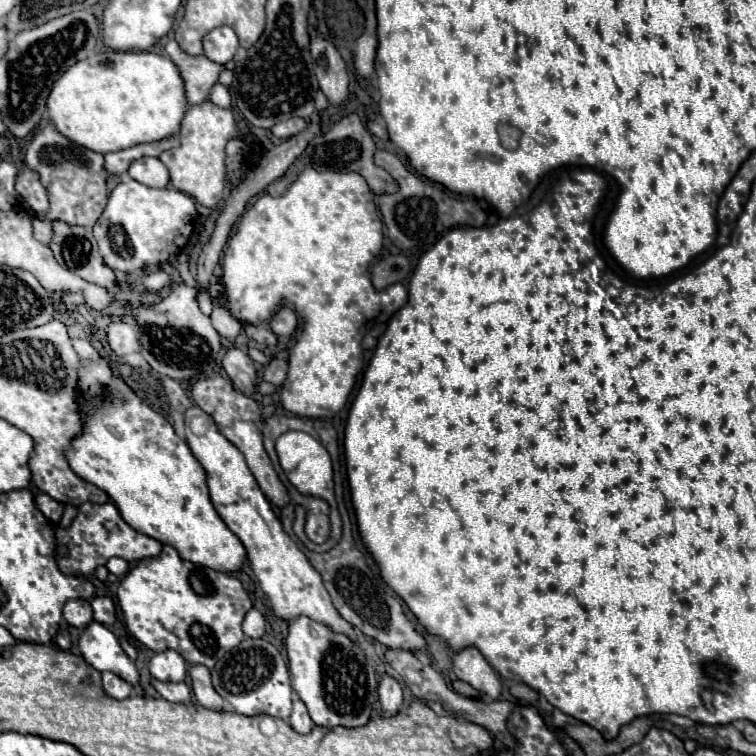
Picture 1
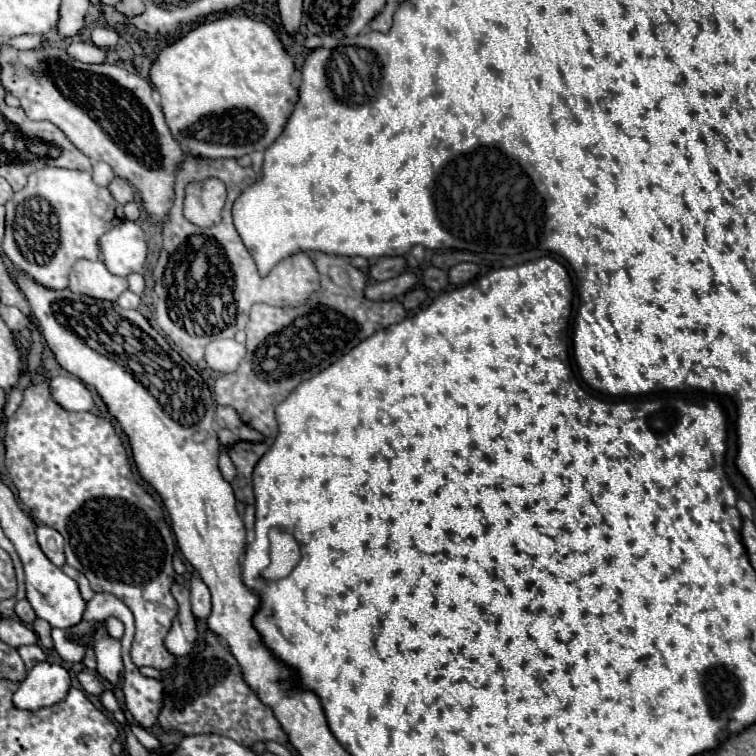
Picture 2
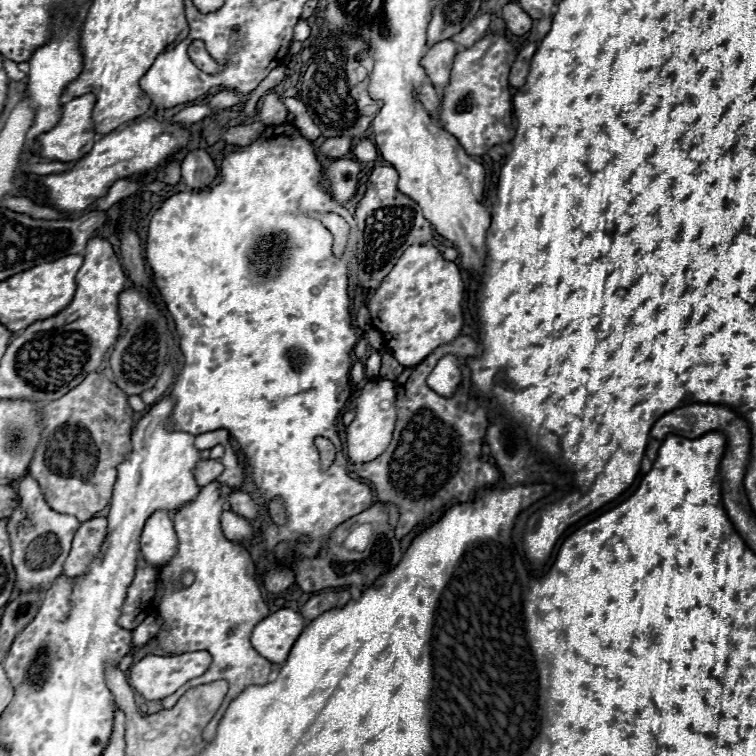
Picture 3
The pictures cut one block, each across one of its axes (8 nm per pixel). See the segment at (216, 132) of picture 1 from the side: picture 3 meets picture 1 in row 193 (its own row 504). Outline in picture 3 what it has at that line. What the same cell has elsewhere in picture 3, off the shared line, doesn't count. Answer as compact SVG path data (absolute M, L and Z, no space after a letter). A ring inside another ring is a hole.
M218 480L206 484L200 488L198 496L184 504L184 508L178 508L174 514L174 528L178 536L178 550L168 564L160 570L162 580L166 582L166 594L160 602L158 616L164 618L164 624L158 632L158 642L162 650L168 655L178 655L195 650L207 650L212 654L210 668L194 678L192 682L186 682L182 688L178 688L174 694L164 698L164 708L172 708L178 698L194 686L208 684L214 680L226 680L230 690L216 712L216 716L210 720L206 732L202 734L204 740L212 740L216 736L218 722L222 720L228 704L248 686L252 684L266 684L268 674L272 670L272 662L260 656L252 644L250 634L254 626L264 620L270 610L268 604L262 600L262 594L256 584L256 566L248 554L248 550L232 542L224 536L220 528L220 516L224 512L226 496L222 494L222 484ZM182 572L194 572L196 578L192 586L176 590L178 578Z

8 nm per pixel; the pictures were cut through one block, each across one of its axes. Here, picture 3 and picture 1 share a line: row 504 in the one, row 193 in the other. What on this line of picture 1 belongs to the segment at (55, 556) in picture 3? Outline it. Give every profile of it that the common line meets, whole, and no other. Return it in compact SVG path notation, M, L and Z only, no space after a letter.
M24 166L16 178L16 194L32 212L44 214L48 210L48 192L42 186L40 176L28 166Z

